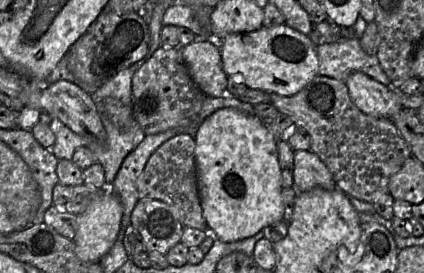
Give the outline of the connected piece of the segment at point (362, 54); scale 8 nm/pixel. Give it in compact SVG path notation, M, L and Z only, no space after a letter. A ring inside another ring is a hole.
M357 37L322 43L316 49L320 60L320 75L345 81L352 72L362 72L385 86L391 86L377 56L367 54Z

